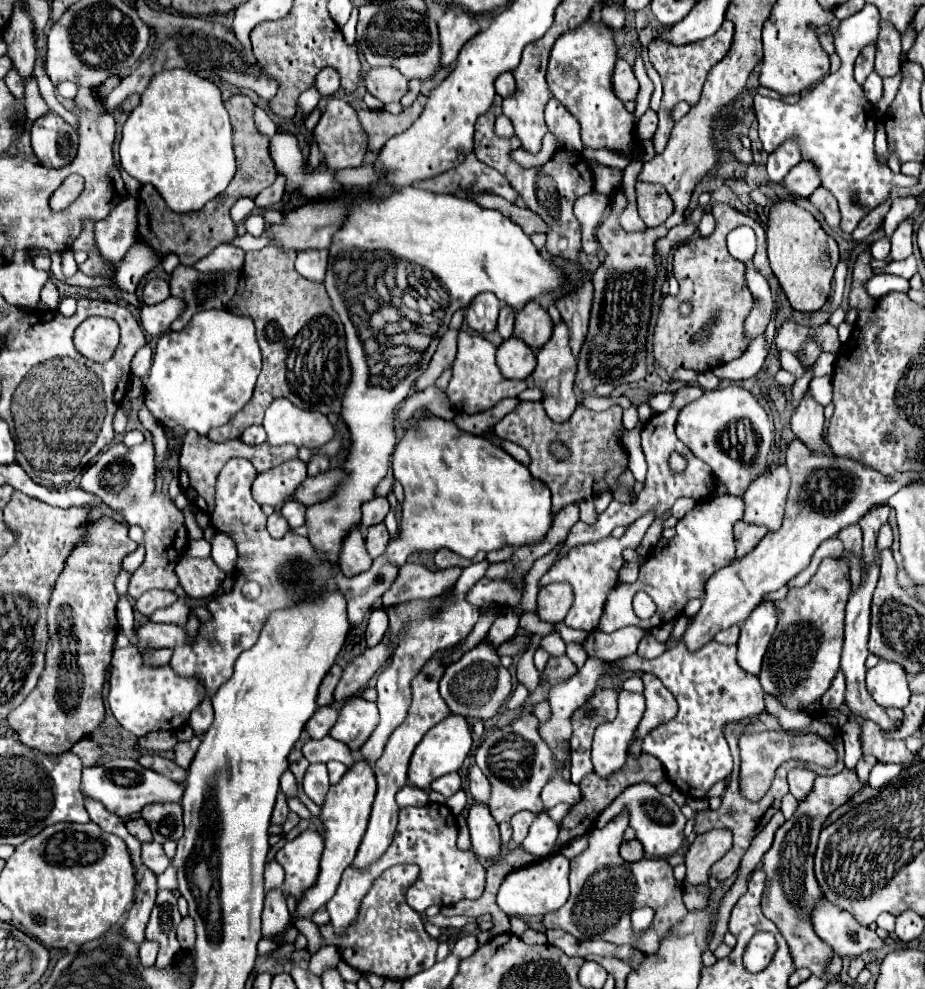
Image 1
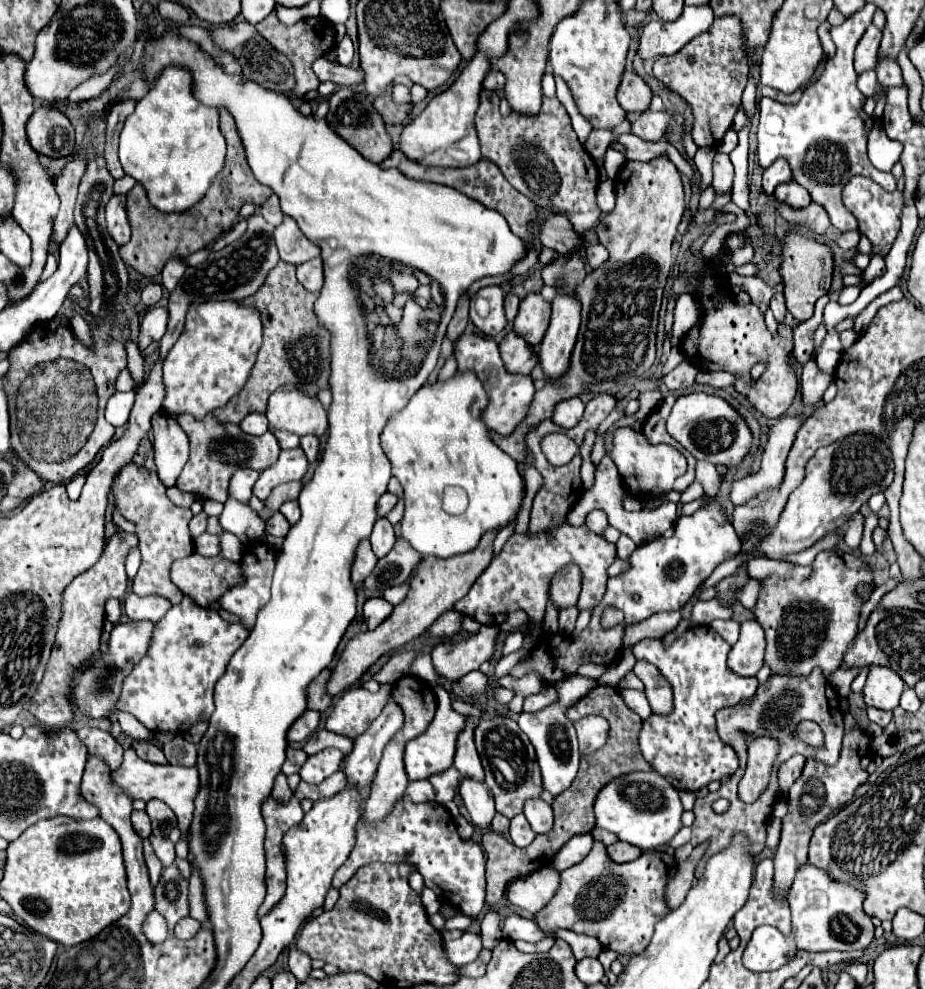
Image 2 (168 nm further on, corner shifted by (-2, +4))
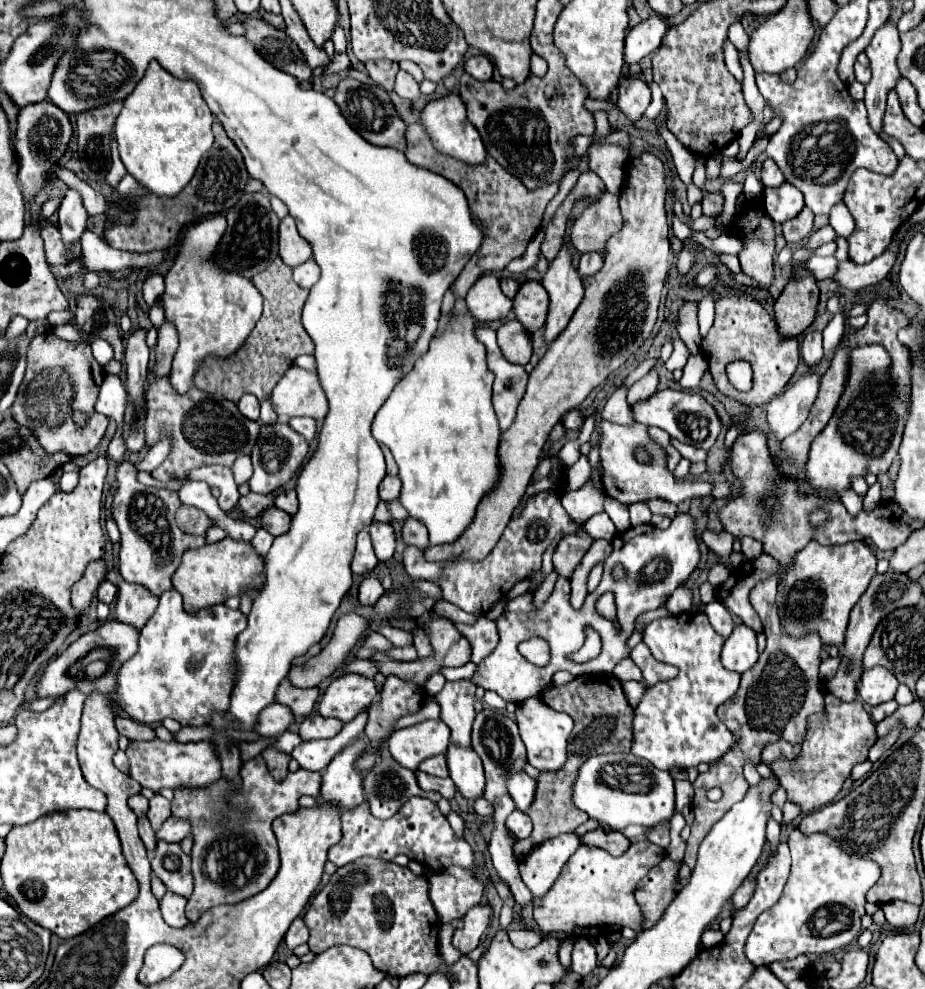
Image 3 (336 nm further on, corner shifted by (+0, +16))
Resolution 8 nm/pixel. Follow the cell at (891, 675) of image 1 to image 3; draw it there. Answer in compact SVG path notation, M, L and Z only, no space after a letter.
M876 666L876 668L862 672L858 694L868 706L876 706L876 704L894 700L896 688L898 688L896 676L892 676L892 672L888 672L888 668Z

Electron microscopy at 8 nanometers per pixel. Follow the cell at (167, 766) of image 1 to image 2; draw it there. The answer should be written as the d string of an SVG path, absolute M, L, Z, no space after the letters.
M134 740L134 742L132 742L132 748L136 750L136 754L138 754L140 758L144 758L144 760L148 760L148 762L154 762L154 764L164 764L164 762L166 762L164 752L162 752L156 744L152 744L152 742L148 742L148 740L144 740L144 742Z

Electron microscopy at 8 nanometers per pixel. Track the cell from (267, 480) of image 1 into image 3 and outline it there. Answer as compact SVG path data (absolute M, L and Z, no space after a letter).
M276 422L272 426L262 426L260 440L256 442L256 446L252 450L254 476L248 482L250 490L258 492L258 494L266 494L266 492L282 488L294 476L294 472L302 466L306 454L308 454L308 442L296 430L292 430L288 424Z

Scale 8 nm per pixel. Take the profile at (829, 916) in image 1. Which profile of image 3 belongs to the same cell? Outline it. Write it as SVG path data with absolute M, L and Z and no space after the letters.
M798 828L792 830L788 838L788 846L792 852L792 872L784 886L784 894L770 910L762 912L748 936L748 942L744 946L744 952L750 962L756 966L772 964L776 960L792 960L798 954L824 954L838 948L848 946L852 940L856 940L862 932L862 916L866 914L866 892L878 882L880 868L872 860L864 860L860 856L848 856L844 854L836 840L824 834L804 836Z

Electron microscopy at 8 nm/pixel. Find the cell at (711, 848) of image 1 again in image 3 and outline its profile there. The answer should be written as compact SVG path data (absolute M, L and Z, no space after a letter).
M668 856L640 880L636 888L636 900L644 912L644 928L652 928L660 920L660 914L676 896L680 862L670 860Z

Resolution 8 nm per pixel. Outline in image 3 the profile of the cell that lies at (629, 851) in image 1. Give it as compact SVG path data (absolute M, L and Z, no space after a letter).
M598 828L598 830L592 830L588 834L582 836L582 842L588 844L588 846L596 846L596 848L604 848L606 852L610 852L612 856L620 856L624 850L628 850L630 846L630 840L622 834L622 832L616 832L616 830L604 830L604 828Z

